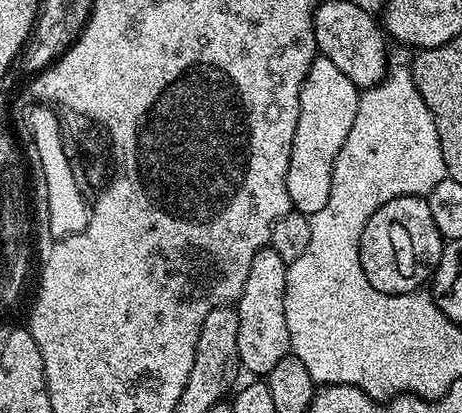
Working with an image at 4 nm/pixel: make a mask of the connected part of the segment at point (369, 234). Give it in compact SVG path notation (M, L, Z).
M399 197L390 199L390 203L380 205L374 215L366 223L360 236L360 262L362 271L374 287L374 291L383 293L415 293L420 285L429 280L436 270L442 255L445 240L440 236L438 227L434 227L434 215L430 215L430 207L424 197Z

